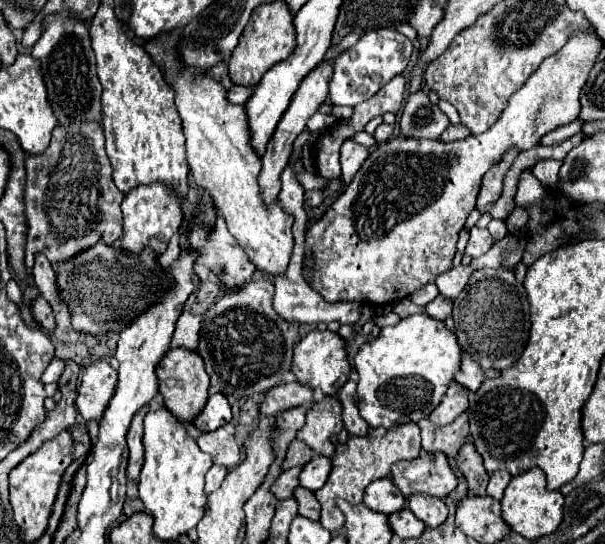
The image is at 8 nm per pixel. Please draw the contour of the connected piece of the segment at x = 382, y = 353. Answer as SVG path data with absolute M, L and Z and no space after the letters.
M413 314L395 326L385 326L377 338L365 342L355 356L355 370L359 374L359 384L357 378L349 378L339 390L339 400L343 404L343 422L349 434L365 436L369 426L393 428L397 424L427 418L461 370L461 348L443 320L435 320L429 314Z

